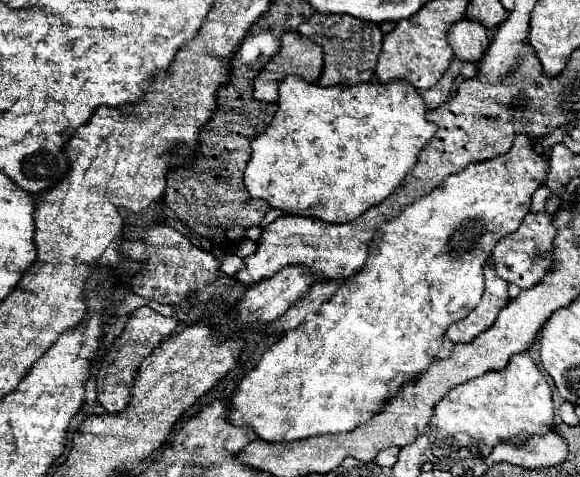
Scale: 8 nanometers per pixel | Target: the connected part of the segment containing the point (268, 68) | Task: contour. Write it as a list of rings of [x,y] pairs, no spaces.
[[[297,31],[281,35],[281,47],[277,55],[261,69],[255,79],[253,95],[259,101],[275,103],[277,101],[277,87],[281,79],[295,73],[301,75],[305,81],[317,81],[323,67],[323,51],[319,45],[301,37]]]

